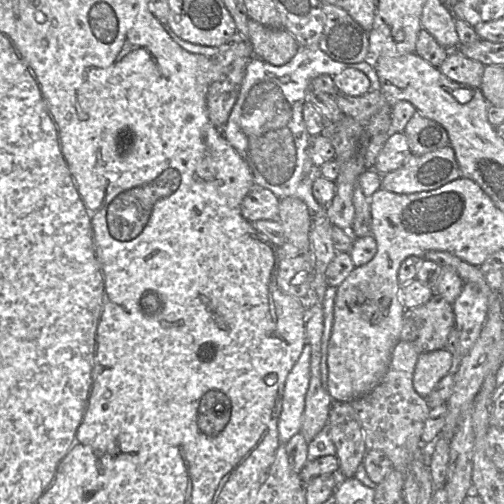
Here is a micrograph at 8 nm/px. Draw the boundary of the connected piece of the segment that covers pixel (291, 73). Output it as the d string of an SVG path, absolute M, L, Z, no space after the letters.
M299 46L294 57L282 66L274 66L256 56L250 59L237 101L223 128L223 136L248 164L254 179L254 187L266 188L280 200L296 193L296 189L305 176L304 164L311 139L303 119L303 105L306 102L307 88L317 76L326 74L333 77L348 68L357 69L369 78L370 91L381 91L380 81L371 60L355 64L337 62L319 47Z

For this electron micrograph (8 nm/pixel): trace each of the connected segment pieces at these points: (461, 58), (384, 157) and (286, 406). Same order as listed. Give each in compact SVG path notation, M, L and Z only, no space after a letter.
M457 49L449 50L449 54L438 68L453 82L481 88L485 65L461 54Z
M393 132L380 150L374 170L384 175L399 169L411 155L404 133Z
M306 343L285 380L282 408L278 419L279 444L286 444L300 431L310 381L310 357L311 348Z

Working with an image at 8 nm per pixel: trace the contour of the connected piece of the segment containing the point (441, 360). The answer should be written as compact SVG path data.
M446 347L421 353L413 374L414 390L426 398L444 376L453 372L455 366L456 360Z

